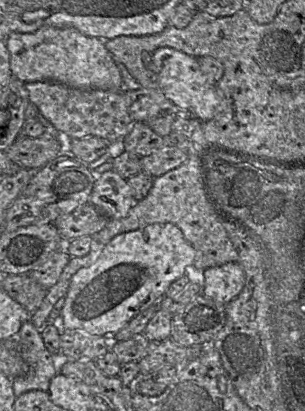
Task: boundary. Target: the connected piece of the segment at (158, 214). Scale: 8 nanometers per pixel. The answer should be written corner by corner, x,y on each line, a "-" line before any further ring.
192,142
191,151
186,152
188,158
182,165
159,177
154,177
148,195
144,199
136,201
126,217
109,219
101,231
91,236
91,247
87,255
71,257
58,282
48,289
40,308
30,315
30,319
27,319
31,320
37,330
42,332
57,301
60,298
66,298
73,275
79,269
92,265
98,259
104,247
121,233
139,230
154,223
172,223
182,231
186,241
194,248
193,265
198,270
204,271
210,267
238,261
238,253
227,234
223,221
218,217
218,210
207,195
198,156
200,148

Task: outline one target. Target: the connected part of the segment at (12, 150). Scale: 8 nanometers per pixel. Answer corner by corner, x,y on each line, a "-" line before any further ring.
45,134
38,138
20,136
4,152
16,165
38,170
60,154
60,143

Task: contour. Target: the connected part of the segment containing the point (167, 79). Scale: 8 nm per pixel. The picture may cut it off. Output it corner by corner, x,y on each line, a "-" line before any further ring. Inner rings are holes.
170,47
157,48
152,54
156,85
174,105
190,111
201,122
211,120
220,104
218,83
200,68
198,58

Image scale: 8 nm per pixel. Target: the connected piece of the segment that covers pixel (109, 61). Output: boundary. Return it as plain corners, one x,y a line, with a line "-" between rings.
42,26
33,33
11,33
5,44
10,55
11,74
24,83
50,81
75,89
124,89
121,72
105,42
74,28

